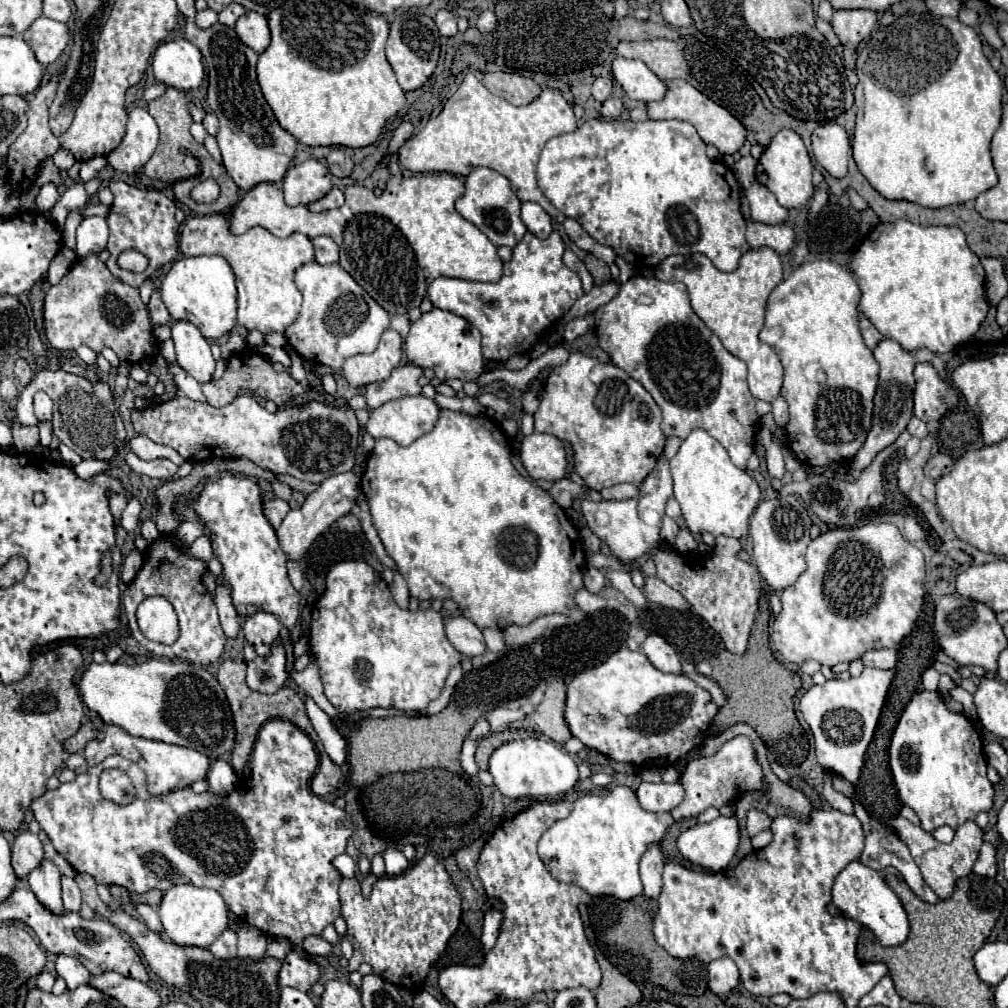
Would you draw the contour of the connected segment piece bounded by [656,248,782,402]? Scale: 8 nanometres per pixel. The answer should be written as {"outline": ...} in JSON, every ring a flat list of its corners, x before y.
{"outline":[[772,248,748,250,740,258,738,270,722,274,704,254,668,256,656,268,656,278,664,282,682,282,688,288,692,310,722,340,724,348,748,364,748,386,754,398,772,402,780,396,782,364,776,352,760,342,758,334,764,324,766,300,782,280,782,262]]}

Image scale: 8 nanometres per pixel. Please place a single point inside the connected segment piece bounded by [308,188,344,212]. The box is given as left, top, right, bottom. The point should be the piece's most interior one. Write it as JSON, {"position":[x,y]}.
{"position":[334,198]}

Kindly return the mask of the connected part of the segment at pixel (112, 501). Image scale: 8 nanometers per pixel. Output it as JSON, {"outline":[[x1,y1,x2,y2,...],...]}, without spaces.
{"outline":[[106,492,106,496,108,496,110,512,112,512,112,516,118,520,120,514,122,514,122,510,126,508,126,498,124,498,122,494,118,494,118,492]]}

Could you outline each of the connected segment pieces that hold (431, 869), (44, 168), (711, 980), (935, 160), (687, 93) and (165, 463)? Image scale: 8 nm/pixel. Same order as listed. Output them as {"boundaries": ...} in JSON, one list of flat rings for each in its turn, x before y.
{"boundaries":[[[427,852,426,856,408,868,402,876,384,876,380,878,374,888,372,896,364,898,360,892,360,884,356,878,342,878,340,884,340,904,342,904,342,918,346,920,348,926,348,940,354,946,354,954,348,960,348,972,356,972,362,962,368,962,374,970,374,974,382,976,384,980,392,984,400,984,404,988,420,988,432,962,438,960,438,956,444,952,450,936,456,932,460,924,460,894,456,892,448,872,444,870,442,860,432,852]],[[46,158,46,160,40,164,36,186,44,186,44,184,48,184,48,182,54,182,54,184,58,184,58,188,62,188,62,186,60,186,60,172,58,172,58,168,54,168,52,158]],[[718,958,708,964,708,986,714,994,726,994,740,982,738,968,730,958]],[[912,14,912,16,902,16,896,18,890,26,874,32,866,46,858,52,856,60,856,74,860,78,854,98,856,98,856,128,854,128,854,140,852,140,852,150,854,150,854,160,860,168,860,172,866,176,866,180,888,200,908,200,914,204,920,204,924,208,944,208,952,204,964,204,968,200,976,200,978,194,990,190,996,186,998,176,992,166,990,158,990,140,996,128,1000,126,1000,100,1002,100,1002,90,1004,82,1000,76,994,72,986,56,982,54,982,42,976,34,974,28,962,24,958,18,936,18,932,14]],[[672,80,666,84,666,94,660,102,648,102,646,104,646,112,650,120,686,120,690,122,696,132,700,134,700,138,706,144,712,144,718,148,720,154,734,154,740,150,740,146,746,140,746,128,722,106,718,106,716,102,712,102,710,98,706,98,702,92,698,92,692,84,688,84,686,80]],[[138,460,138,468,130,468,130,470,138,472,138,474,146,474,150,478,170,480,178,472,178,466,174,462,170,462,170,460,152,460,152,462]]]}

